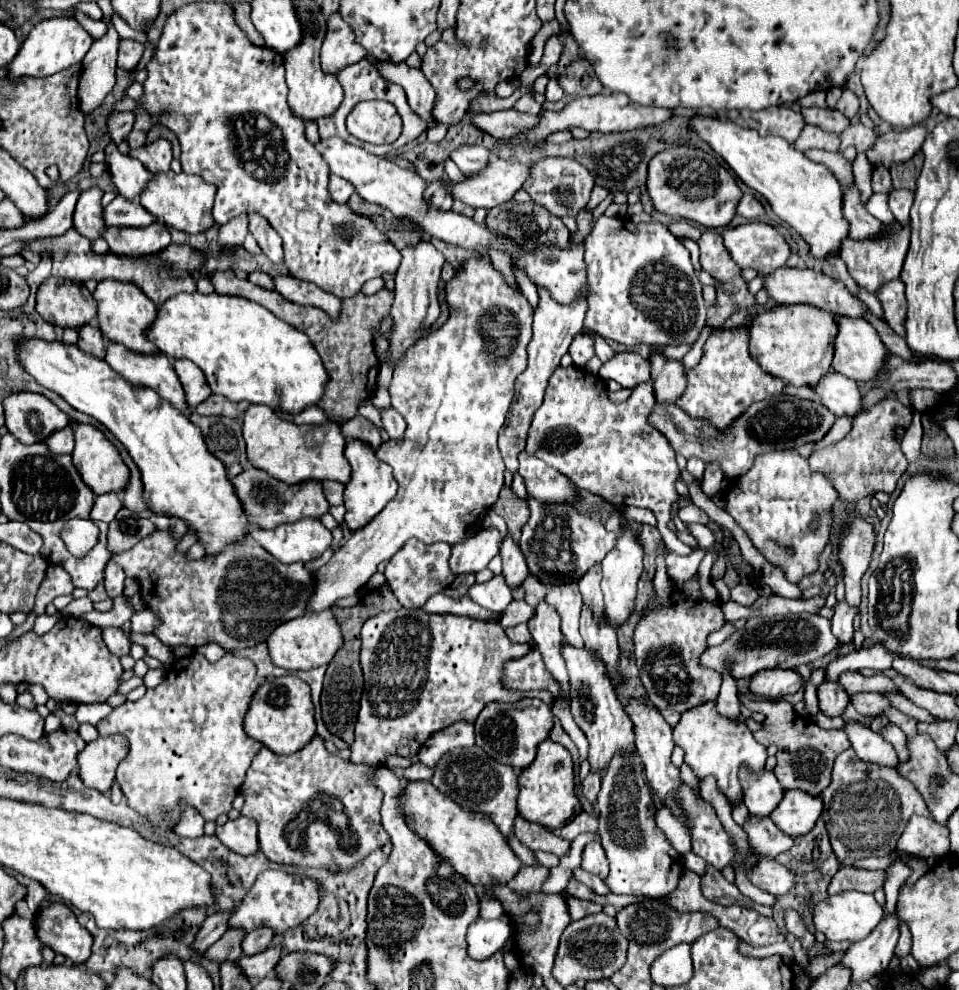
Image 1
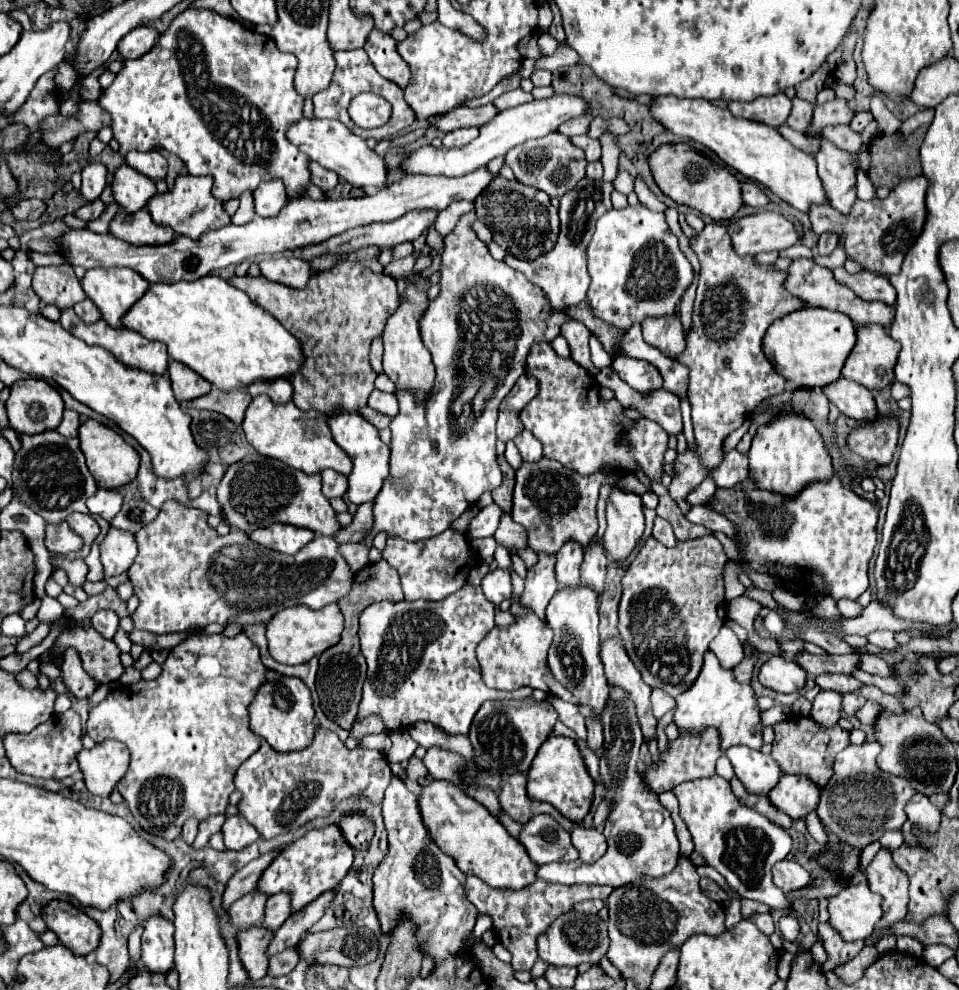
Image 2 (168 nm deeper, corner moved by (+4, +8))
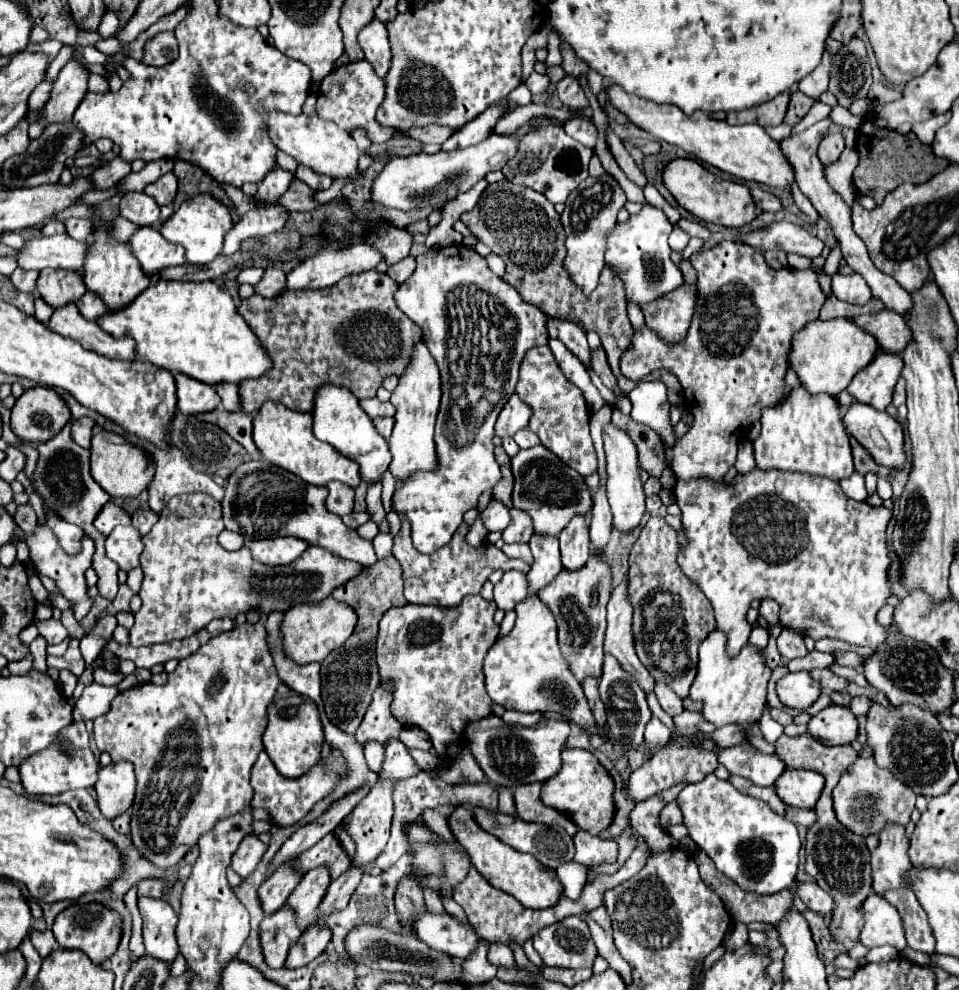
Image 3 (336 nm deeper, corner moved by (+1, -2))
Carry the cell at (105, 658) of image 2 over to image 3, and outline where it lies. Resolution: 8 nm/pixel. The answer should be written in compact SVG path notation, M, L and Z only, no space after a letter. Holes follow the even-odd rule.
M102 650L98 658L104 662L100 668L104 668L104 670L108 670L108 672L118 672L118 668L120 668L120 658L118 658L116 654L112 654L112 652L108 652L108 650Z

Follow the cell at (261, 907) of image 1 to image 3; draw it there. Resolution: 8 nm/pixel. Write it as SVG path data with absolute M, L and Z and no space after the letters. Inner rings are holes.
M328 834L302 856L298 856L292 866L300 874L306 874L308 870L314 870L318 866L326 866L330 870L330 878L338 878L338 874L344 874L352 866L352 860L338 842L338 838L334 834Z

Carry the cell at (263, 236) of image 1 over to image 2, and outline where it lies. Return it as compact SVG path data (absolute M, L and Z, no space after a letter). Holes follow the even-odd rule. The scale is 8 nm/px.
M267 180L255 188L255 212L257 216L277 216L287 204L287 192L283 180Z

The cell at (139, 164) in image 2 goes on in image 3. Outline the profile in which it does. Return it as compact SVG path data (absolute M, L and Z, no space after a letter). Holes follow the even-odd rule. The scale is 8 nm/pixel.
M166 172L156 182L148 184L144 188L144 192L148 196L152 196L160 206L162 204L172 204L174 202L174 196L176 196L176 176L172 172Z

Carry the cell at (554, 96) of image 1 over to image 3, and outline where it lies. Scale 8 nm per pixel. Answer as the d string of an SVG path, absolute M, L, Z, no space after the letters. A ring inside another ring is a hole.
M532 72L524 84L532 94L544 94L548 90L548 86L550 86L550 78L546 74Z

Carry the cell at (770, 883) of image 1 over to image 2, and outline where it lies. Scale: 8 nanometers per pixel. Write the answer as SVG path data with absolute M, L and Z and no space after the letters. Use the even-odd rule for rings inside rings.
M783 860L779 864L775 864L773 868L773 880L775 884L787 894L791 890L799 890L799 888L805 888L813 882L811 874L797 862L791 862L791 860Z

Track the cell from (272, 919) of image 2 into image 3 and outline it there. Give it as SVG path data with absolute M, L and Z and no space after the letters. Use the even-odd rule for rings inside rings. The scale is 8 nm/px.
M326 868L310 870L302 878L302 882L294 888L290 898L286 900L286 906L290 906L290 910L294 910L294 914L298 914L298 922L302 926L310 924L310 920L314 918L318 904L322 902L322 896L326 894L328 882L330 882L330 876L328 876Z

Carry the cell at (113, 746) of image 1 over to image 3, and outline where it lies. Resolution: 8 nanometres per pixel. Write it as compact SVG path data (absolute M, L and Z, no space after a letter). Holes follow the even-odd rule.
M112 762L108 766L100 766L98 782L94 784L98 792L98 808L100 812L114 820L118 814L126 812L134 800L134 766L130 762Z

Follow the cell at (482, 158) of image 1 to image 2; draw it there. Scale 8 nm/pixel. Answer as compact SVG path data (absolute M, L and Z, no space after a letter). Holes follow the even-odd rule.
M459 128L459 130L447 132L443 136L443 146L447 146L447 148L459 148L459 146L469 144L471 140L475 140L477 134L479 134L477 128Z

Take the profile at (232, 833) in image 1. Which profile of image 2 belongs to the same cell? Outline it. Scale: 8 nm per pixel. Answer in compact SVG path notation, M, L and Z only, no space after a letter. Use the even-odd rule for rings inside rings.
M229 816L221 832L225 836L225 846L229 850L243 850L259 838L259 832L243 816Z

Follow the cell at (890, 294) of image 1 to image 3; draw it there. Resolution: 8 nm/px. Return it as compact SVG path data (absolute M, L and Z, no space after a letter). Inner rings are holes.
M834 274L832 292L834 292L834 296L838 300L850 302L850 304L858 304L858 306L864 306L872 298L870 288L868 288L866 280L860 274L852 274L852 276Z

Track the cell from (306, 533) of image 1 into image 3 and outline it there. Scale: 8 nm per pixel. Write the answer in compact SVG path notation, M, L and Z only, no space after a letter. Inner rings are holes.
M266 538L266 540L254 540L248 544L254 560L264 562L268 566L278 564L290 564L296 558L302 556L302 552L308 548L308 542L302 542L300 538Z

